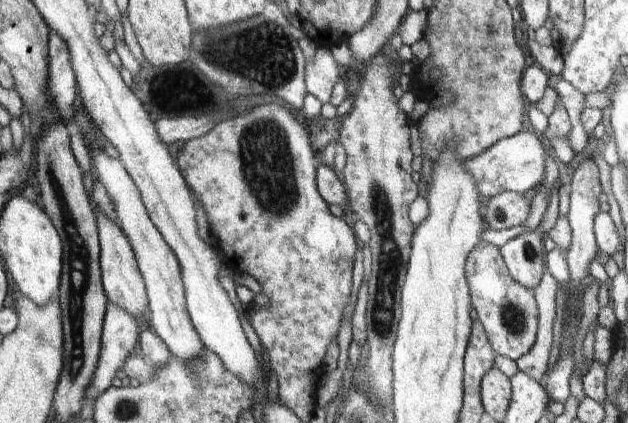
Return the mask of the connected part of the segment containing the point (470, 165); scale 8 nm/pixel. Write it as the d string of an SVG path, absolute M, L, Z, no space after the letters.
M521 131L517 135L501 139L485 149L483 153L463 160L463 169L471 173L475 187L481 195L495 197L504 191L512 191L530 196L541 187L545 179L545 157L547 148L543 147L541 139L535 133Z

